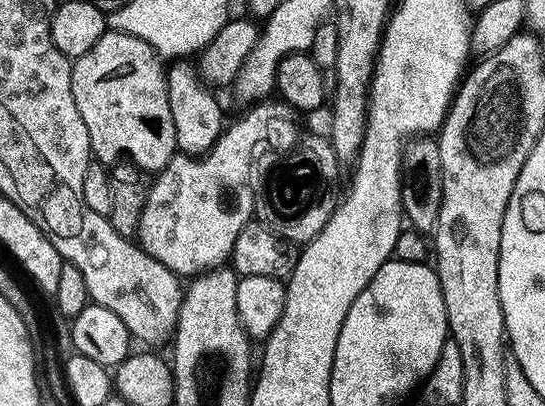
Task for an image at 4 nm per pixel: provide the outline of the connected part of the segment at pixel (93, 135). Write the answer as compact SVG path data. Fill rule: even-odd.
M106 30L103 37L91 49L73 63L73 92L75 105L79 105L79 117L87 124L87 137L91 141L94 160L112 165L116 159L130 159L145 171L159 173L171 161L177 151L175 121L171 121L171 105L167 95L165 73L167 67L162 56L147 41L131 37L122 31Z

